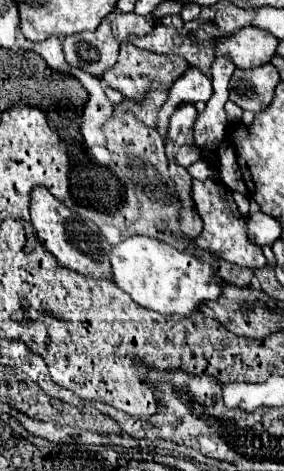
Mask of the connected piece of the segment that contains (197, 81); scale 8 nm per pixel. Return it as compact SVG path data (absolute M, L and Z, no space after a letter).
M188 68L184 72L184 76L180 80L176 80L176 84L170 90L170 96L166 100L166 104L162 106L160 114L158 114L158 132L162 138L166 138L166 130L168 130L168 120L172 116L172 112L178 108L178 104L184 102L198 102L204 100L208 102L212 96L212 82L210 78L206 78L198 68Z

